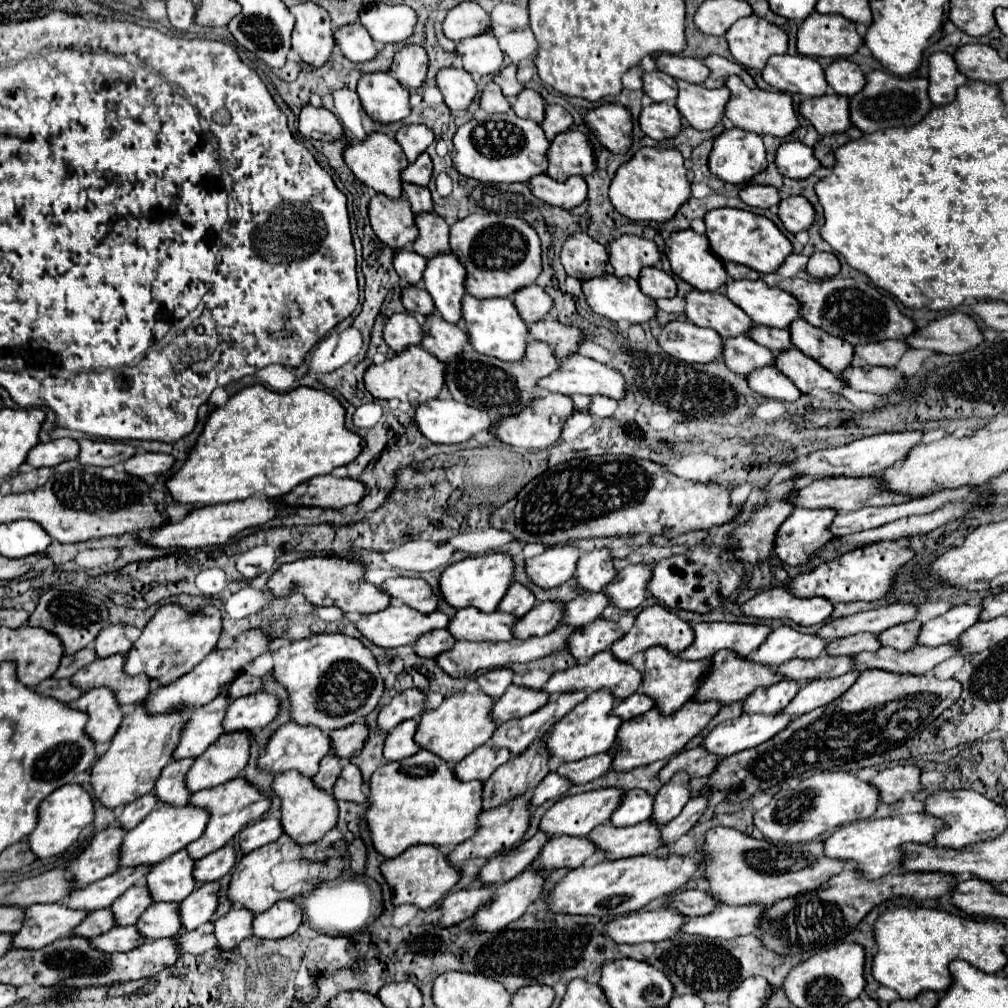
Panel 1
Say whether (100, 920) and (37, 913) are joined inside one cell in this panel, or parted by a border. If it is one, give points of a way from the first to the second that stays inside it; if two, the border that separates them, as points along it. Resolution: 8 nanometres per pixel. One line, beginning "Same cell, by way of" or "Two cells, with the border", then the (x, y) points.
Two cells, with the border (71, 935), (71, 933), (74, 931), (74, 928), (76, 928), (78, 924), (82, 923), (82, 920), (84, 920), (84, 918), (87, 916), (87, 913)

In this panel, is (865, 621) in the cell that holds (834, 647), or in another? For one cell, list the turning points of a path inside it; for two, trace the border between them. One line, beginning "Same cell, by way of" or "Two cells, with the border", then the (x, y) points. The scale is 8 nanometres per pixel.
Two cells, with the border (827, 643), (830, 640), (835, 640), (836, 638), (845, 638), (846, 636), (851, 636), (859, 633), (870, 633), (876, 635)

